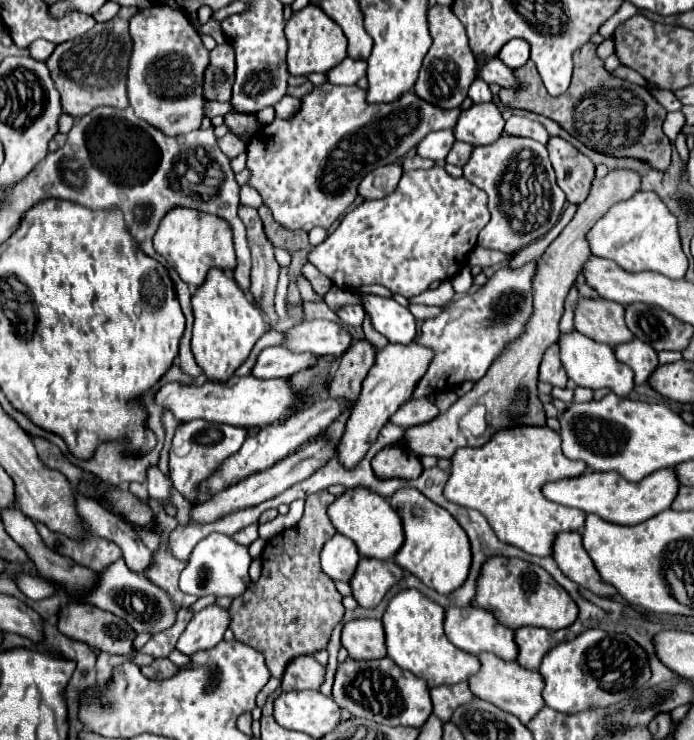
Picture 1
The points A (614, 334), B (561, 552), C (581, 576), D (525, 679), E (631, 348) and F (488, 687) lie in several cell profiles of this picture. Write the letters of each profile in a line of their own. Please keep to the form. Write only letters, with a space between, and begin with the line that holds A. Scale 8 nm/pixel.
A
B C
D F
E

